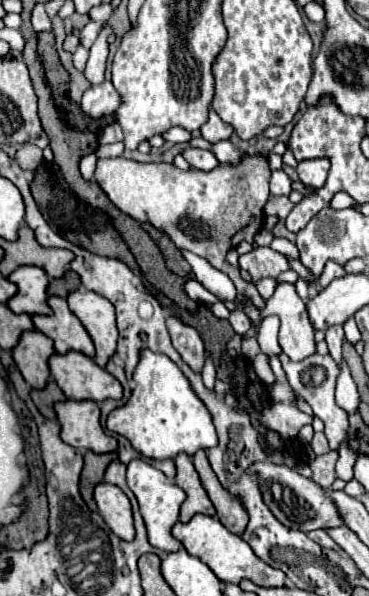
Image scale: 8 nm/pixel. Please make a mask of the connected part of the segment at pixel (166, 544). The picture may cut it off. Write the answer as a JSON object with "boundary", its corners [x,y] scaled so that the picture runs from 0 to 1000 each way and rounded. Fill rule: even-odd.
{"boundary":[[[360,770],[344,784],[344,810],[350,820],[366,827],[371,841],[377,841],[377,854],[388,861],[393,881],[398,881],[398,898],[404,898],[404,911],[436,924],[485,924],[496,914],[463,898],[463,884],[485,874],[485,851],[501,841],[501,824],[491,817],[480,817],[463,804],[453,804],[442,797],[442,790],[420,787],[415,780],[404,780],[388,770]]]}

